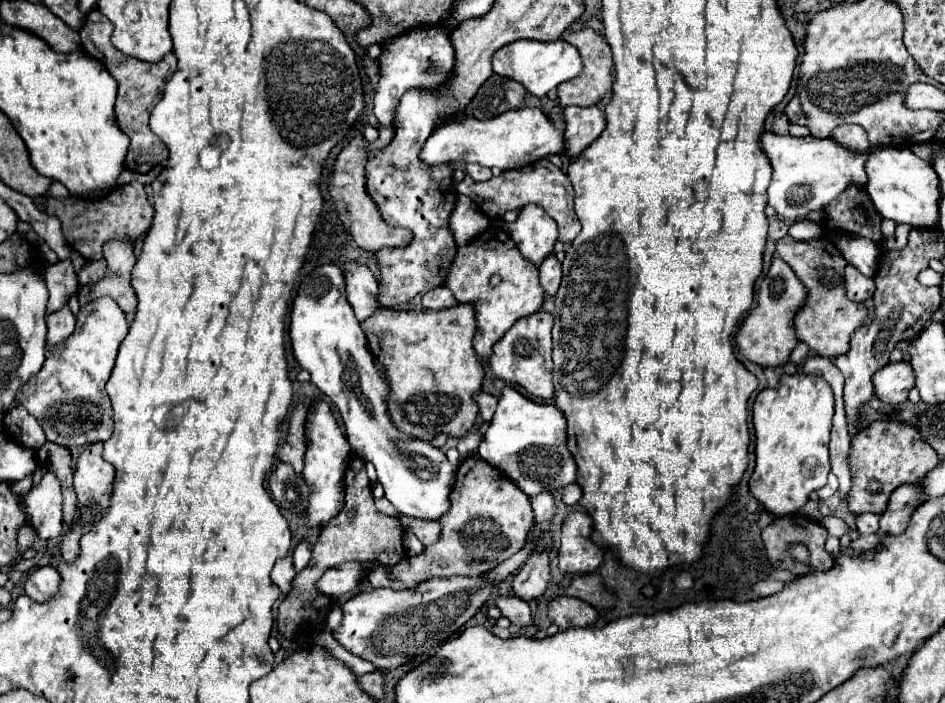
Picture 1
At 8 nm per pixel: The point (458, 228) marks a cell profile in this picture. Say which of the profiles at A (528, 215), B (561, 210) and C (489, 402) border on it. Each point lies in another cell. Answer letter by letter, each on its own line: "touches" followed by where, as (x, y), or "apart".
A: apart
B: touches (477, 205)
C: apart

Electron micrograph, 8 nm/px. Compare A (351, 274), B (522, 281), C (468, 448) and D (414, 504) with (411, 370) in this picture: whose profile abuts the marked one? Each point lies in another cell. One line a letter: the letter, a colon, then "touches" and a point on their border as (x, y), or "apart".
A: touches (369, 316)
B: touches (475, 326)
C: touches (467, 434)
D: touches (389, 415)

